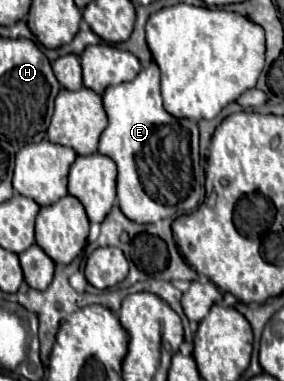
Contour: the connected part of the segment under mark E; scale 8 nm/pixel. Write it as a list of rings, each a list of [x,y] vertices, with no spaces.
[[[153,62],[143,68],[135,80],[109,86],[103,92],[103,106],[109,116],[109,126],[99,140],[99,152],[109,156],[117,164],[117,202],[121,212],[135,222],[151,224],[169,216],[193,212],[201,202],[201,190],[205,192],[205,172],[199,166],[199,130],[193,120],[173,118],[161,102],[159,92],[159,66]]]

